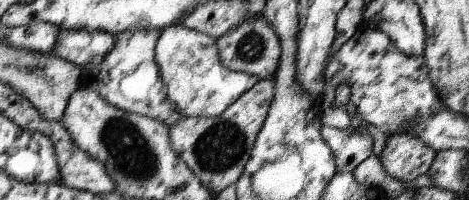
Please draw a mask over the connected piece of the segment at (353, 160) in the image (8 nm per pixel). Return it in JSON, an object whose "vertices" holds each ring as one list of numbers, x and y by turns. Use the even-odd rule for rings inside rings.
{"vertices":[[322,125,321,134,334,154,338,172,353,173,357,165,373,154,372,136,358,135,353,127,341,130]]}

